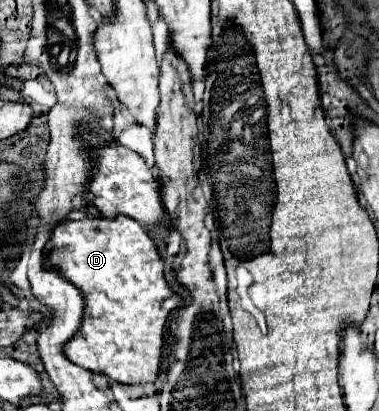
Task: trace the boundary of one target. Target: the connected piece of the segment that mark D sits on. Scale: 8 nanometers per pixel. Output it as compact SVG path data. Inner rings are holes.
M86 216L82 220L66 220L60 222L50 232L50 242L46 244L46 248L50 248L52 260L50 268L60 272L60 276L72 280L72 284L82 292L82 298L86 298L82 328L78 328L76 336L70 338L68 344L64 346L64 354L68 356L68 360L90 372L104 374L114 382L122 384L154 382L160 374L158 368L162 356L166 318L176 306L182 304L182 298L168 288L164 280L164 262L152 238L144 232L144 228L128 216L116 218Z

